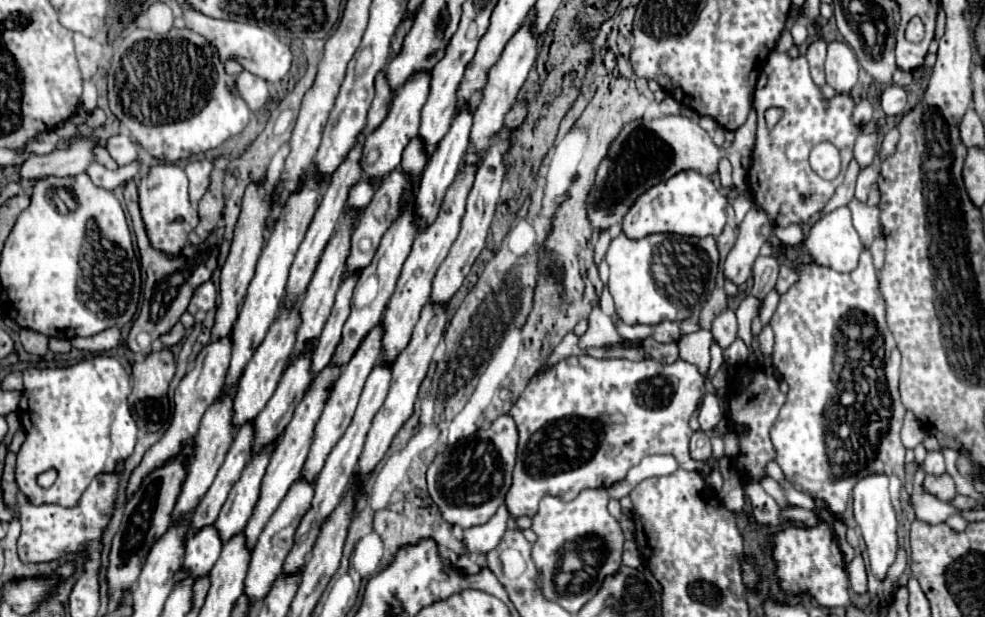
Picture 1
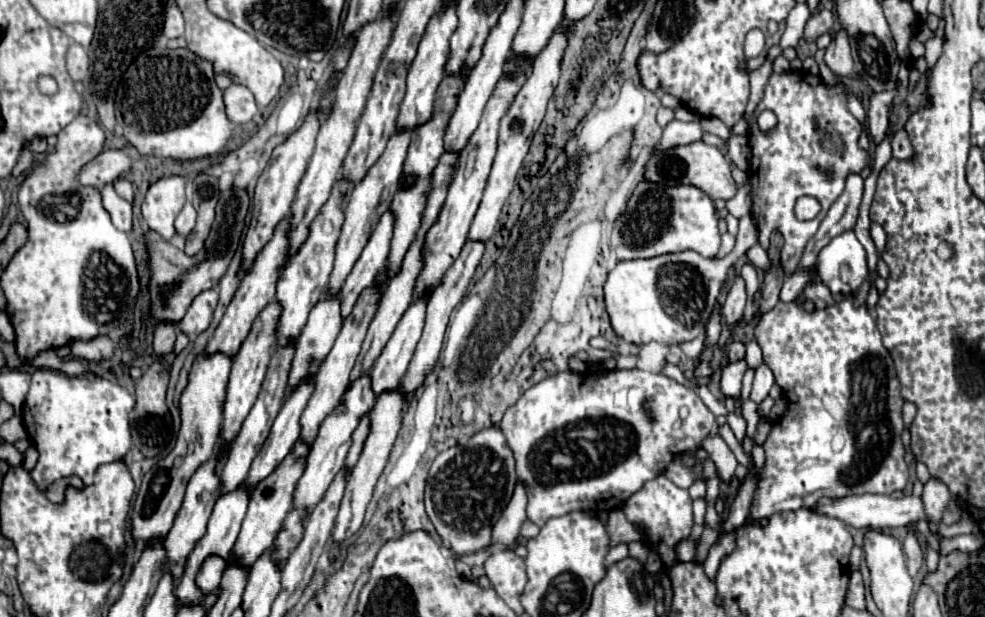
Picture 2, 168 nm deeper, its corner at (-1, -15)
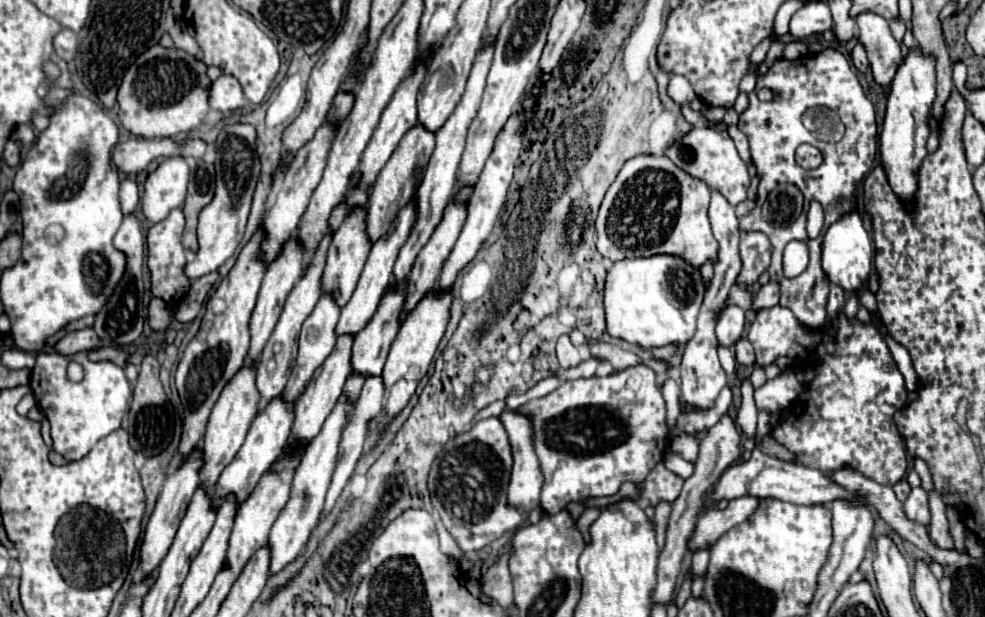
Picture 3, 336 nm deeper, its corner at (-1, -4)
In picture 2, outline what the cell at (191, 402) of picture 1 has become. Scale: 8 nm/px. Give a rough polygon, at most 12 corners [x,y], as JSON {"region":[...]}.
{"region":[[288,218],[242,276],[208,352],[234,356],[276,300]]}

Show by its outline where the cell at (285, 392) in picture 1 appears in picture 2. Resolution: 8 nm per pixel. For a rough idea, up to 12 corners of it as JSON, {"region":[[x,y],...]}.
{"region":[[322,294],[298,336],[288,380],[316,374],[342,330],[340,296]]}

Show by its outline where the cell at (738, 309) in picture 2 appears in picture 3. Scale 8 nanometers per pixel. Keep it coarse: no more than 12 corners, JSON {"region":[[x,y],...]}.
{"region":[[726,305],[716,325],[718,343],[730,347],[744,331],[744,309]]}

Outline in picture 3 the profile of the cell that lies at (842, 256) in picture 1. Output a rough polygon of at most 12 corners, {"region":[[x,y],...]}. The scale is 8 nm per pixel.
{"region":[[854,209],[822,241],[822,269],[846,293],[866,285],[874,247]]}

